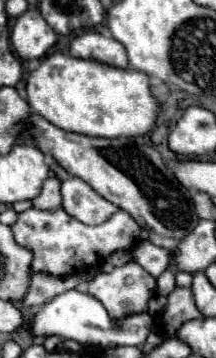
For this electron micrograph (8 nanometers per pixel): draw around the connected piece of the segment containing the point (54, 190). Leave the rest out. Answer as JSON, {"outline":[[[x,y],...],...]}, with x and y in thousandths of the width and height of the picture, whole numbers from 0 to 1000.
{"outline":[[[218,500],[199,511],[199,534],[153,556],[153,578],[190,589],[264,589],[282,578],[282,506],[273,500]]]}

